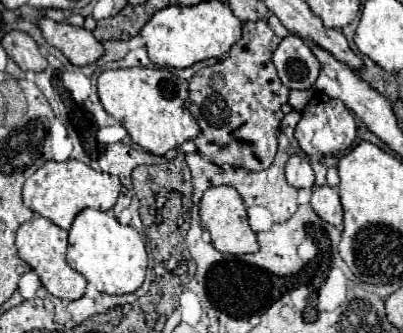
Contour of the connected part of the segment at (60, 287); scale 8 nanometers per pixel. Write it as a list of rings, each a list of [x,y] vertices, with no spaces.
[[[34,217],[28,223],[22,223],[16,233],[18,255],[36,271],[48,293],[52,293],[58,299],[74,301],[84,295],[86,279],[66,263],[66,247],[68,247],[68,231],[56,227],[52,221],[44,217]]]

